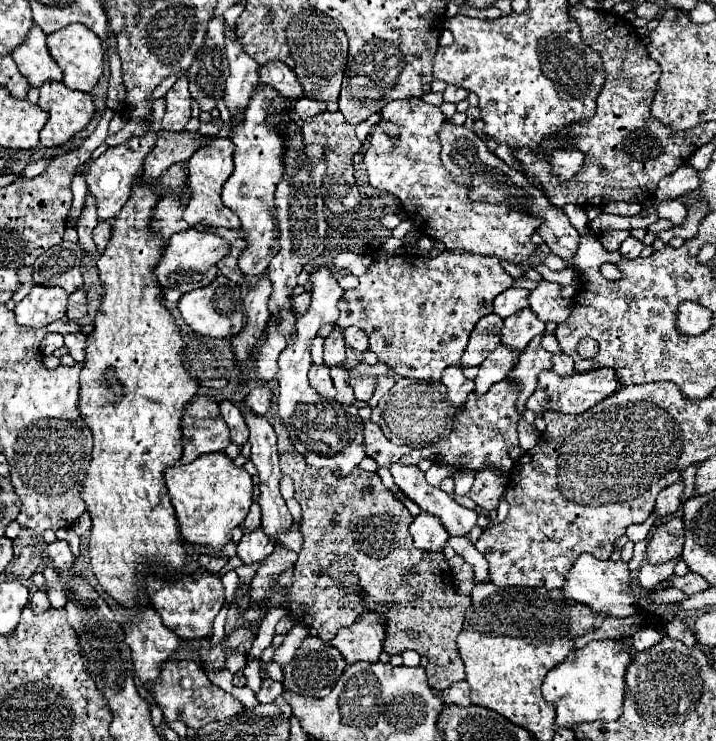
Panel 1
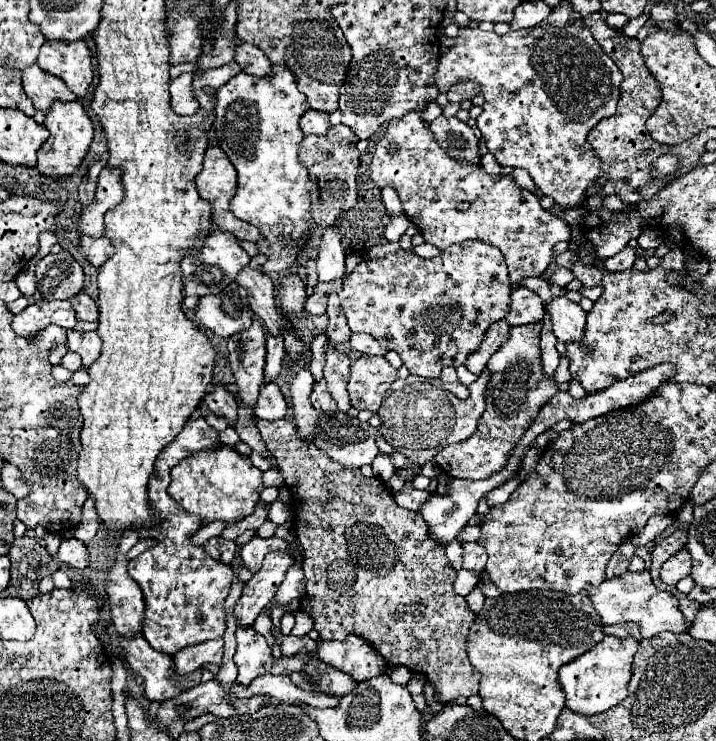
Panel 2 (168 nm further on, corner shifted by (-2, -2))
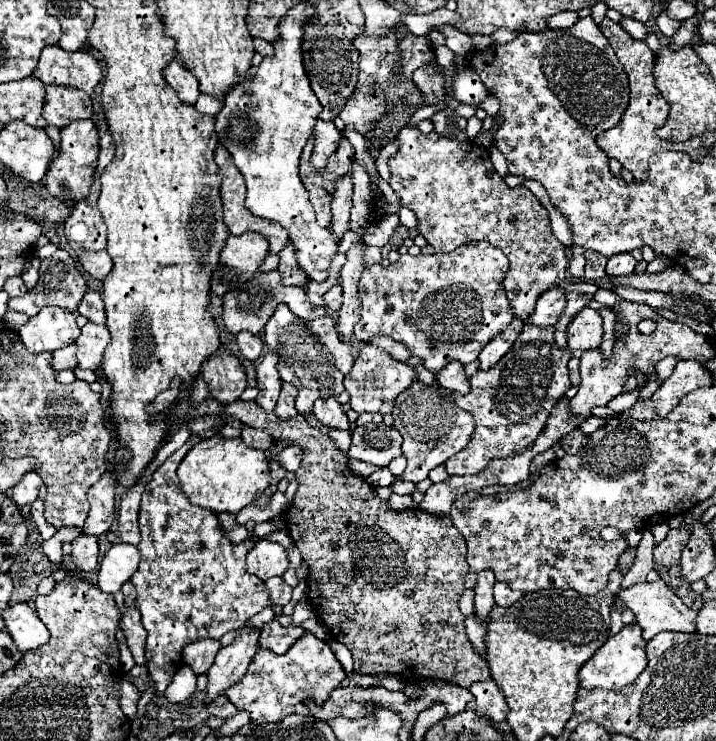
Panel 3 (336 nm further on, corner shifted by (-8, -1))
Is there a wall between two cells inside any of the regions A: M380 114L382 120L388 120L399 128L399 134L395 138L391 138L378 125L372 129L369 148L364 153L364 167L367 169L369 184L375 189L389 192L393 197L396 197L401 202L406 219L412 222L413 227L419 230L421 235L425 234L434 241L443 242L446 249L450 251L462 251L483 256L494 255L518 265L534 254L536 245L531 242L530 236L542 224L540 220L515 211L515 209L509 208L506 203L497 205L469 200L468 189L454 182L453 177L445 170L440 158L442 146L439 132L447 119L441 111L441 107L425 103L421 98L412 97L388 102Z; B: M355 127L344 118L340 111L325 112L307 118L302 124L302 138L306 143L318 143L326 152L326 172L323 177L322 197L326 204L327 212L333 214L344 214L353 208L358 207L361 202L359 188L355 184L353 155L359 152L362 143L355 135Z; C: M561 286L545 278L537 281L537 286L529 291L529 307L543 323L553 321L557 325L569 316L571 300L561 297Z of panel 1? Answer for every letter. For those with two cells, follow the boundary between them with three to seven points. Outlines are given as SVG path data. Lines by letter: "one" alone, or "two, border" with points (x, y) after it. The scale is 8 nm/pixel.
A: one
B: one
C: one

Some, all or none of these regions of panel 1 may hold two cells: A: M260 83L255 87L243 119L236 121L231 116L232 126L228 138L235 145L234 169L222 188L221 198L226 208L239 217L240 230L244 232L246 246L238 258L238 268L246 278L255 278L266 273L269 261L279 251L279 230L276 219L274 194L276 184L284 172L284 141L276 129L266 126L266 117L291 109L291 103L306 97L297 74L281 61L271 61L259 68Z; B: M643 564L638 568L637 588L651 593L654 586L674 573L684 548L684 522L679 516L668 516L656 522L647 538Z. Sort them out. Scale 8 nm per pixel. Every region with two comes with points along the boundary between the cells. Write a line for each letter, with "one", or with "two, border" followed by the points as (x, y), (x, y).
A: two, border (260, 83), (271, 85), (291, 102)
B: two, border (677, 559), (670, 559), (655, 564), (644, 562)

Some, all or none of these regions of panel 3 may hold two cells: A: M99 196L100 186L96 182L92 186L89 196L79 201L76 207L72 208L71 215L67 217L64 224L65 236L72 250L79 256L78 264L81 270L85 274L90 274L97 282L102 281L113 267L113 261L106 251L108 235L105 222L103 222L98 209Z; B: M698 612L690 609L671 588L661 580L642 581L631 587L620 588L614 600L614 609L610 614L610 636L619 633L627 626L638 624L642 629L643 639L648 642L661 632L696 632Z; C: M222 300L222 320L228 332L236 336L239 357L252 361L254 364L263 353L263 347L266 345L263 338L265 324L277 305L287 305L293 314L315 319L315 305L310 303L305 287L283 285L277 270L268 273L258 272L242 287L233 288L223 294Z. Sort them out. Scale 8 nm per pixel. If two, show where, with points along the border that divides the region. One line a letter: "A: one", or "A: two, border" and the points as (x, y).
A: two, border (105, 249), (85, 250), (78, 255)
B: two, border (614, 609), (628, 609), (634, 615), (636, 623)
C: two, border (262, 334), (254, 334), (250, 331), (242, 330), (236, 336)

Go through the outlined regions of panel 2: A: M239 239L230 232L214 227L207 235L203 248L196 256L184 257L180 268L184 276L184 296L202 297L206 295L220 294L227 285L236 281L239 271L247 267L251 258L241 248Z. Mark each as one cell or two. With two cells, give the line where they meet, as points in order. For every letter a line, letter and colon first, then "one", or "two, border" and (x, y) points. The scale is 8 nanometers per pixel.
A: one

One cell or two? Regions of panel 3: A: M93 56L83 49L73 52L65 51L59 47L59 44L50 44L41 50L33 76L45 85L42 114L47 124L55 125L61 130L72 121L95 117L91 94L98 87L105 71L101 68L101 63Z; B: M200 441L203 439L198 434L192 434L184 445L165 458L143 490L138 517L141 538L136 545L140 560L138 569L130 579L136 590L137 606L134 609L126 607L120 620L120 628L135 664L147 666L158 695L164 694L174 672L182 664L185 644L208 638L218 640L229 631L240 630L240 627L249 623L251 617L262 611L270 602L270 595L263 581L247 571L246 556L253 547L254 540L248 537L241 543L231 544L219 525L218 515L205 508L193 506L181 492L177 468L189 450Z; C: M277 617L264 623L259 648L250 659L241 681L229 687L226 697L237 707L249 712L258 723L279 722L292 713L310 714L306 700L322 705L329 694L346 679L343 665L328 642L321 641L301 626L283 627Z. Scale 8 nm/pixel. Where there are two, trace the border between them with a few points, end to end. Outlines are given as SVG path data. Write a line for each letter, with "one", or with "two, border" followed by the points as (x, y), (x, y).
A: two, border (45, 85), (75, 86), (90, 96)
B: two, border (136, 607), (141, 617), (141, 624), (146, 631), (144, 646), (146, 664)
C: two, border (305, 631), (282, 654), (277, 654), (267, 647), (259, 648)

